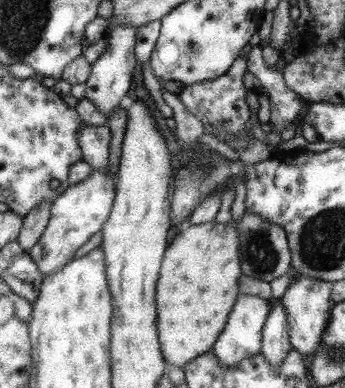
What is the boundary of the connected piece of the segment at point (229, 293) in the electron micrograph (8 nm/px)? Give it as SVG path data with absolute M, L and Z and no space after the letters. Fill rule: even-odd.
M210 220L198 225L185 225L174 237L162 261L161 280L157 283L157 329L160 331L161 350L172 367L184 369L192 360L213 349L225 332L232 307L238 299L238 279L244 271L241 260L241 238L233 221L217 223Z

